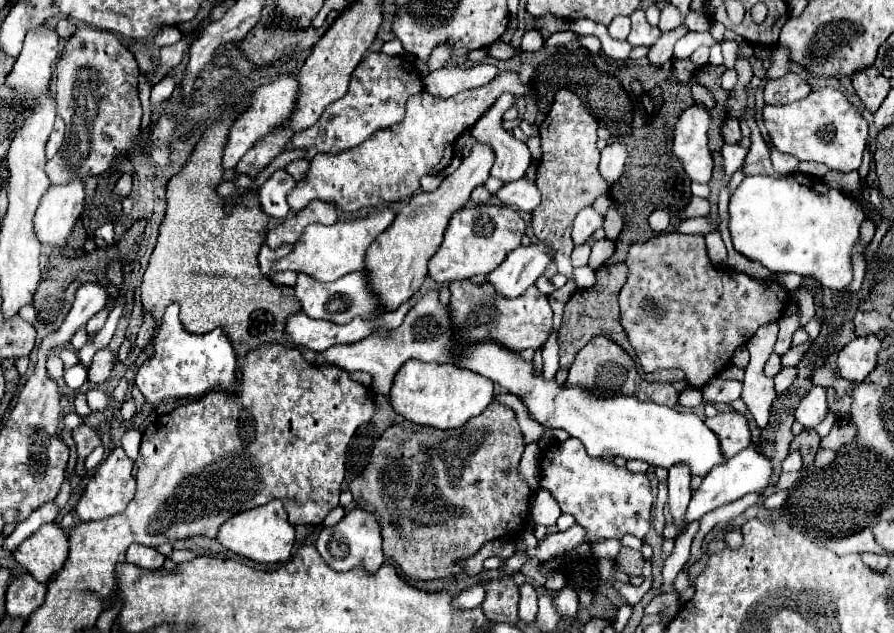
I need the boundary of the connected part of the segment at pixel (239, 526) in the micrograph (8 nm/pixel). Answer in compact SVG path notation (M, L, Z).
M277 499L273 503L243 511L239 515L233 515L229 521L225 521L217 533L217 541L231 553L247 557L257 563L285 563L291 557L291 549L295 543L295 529L287 521L287 513L283 509L283 503Z

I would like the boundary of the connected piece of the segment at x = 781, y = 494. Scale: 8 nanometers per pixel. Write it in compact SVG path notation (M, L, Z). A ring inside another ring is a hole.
M777 491L777 493L769 495L769 497L765 497L765 499L763 499L763 507L767 507L767 509L779 509L779 507L785 505L787 495L789 495L787 491Z

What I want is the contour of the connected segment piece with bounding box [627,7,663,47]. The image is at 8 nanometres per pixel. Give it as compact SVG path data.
M635 9L633 11L633 15L631 15L631 33L629 33L629 37L627 37L627 41L633 45L633 47L637 47L637 45L647 45L647 47L651 47L651 45L655 45L657 43L657 39L661 37L663 33L661 33L661 29L659 27L651 27L649 23L647 23L647 19L645 19L645 9Z

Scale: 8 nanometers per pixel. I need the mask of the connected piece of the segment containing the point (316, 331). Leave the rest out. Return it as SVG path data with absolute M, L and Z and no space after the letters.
M299 311L287 317L285 335L295 345L301 345L319 353L333 345L361 341L371 333L371 327L373 325L363 319L353 319L347 325L337 325L331 321L311 319L309 315L303 315L303 311Z

